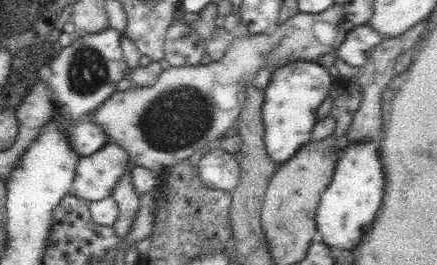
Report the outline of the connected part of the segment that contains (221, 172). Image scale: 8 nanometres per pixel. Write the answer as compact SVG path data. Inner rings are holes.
M222 146L211 148L197 163L199 176L205 185L233 192L241 181L239 157Z

